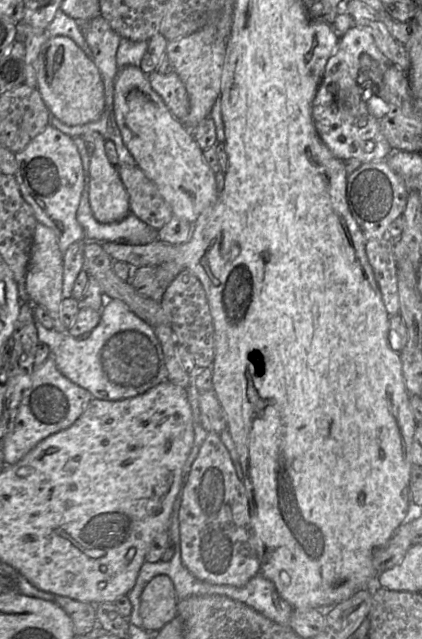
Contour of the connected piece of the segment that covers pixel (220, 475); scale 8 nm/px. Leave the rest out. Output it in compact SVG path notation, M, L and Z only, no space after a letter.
M207 433L185 478L178 517L181 559L194 577L215 585L242 587L260 572L246 489L219 434Z

